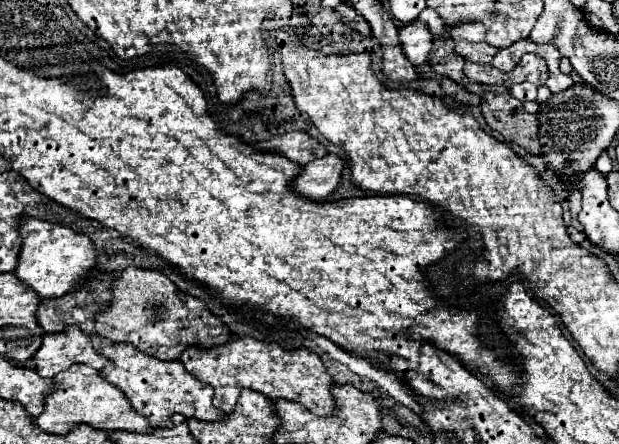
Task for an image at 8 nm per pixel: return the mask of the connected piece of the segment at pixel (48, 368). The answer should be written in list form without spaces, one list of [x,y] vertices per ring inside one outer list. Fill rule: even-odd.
[[[66,326],[64,332],[44,334],[42,346],[32,356],[36,370],[44,378],[52,378],[62,370],[68,370],[72,364],[88,364],[96,370],[106,366],[106,358],[102,358],[88,334],[84,334],[78,326]]]

